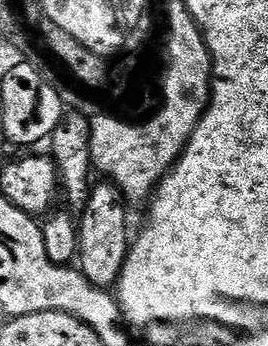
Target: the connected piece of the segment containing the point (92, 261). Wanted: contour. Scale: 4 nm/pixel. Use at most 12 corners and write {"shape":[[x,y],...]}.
{"shape":[[94,183],[77,226],[79,271],[112,289],[129,253],[127,201]]}

